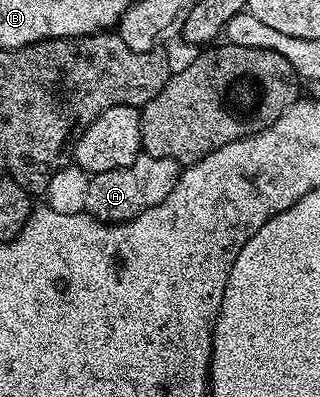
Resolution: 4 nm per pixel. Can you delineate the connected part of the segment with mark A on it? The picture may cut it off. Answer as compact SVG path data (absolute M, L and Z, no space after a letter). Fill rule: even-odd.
M141 152L132 165L96 173L89 178L85 210L99 221L109 223L132 221L142 211L160 205L162 199L166 199L166 195L174 191L181 172L181 166L170 158L152 157L149 153Z

